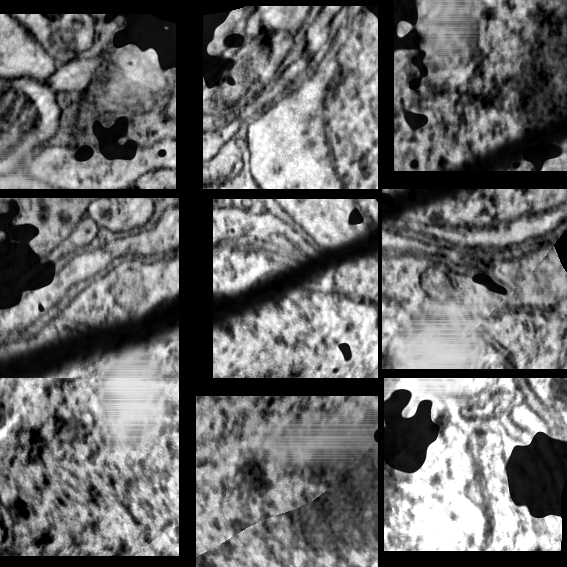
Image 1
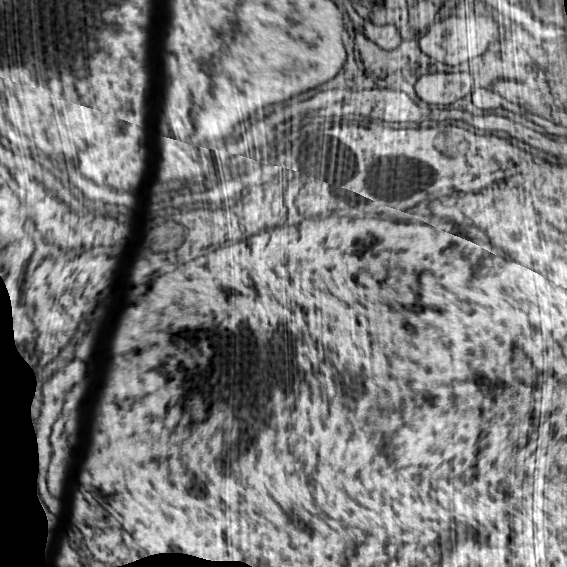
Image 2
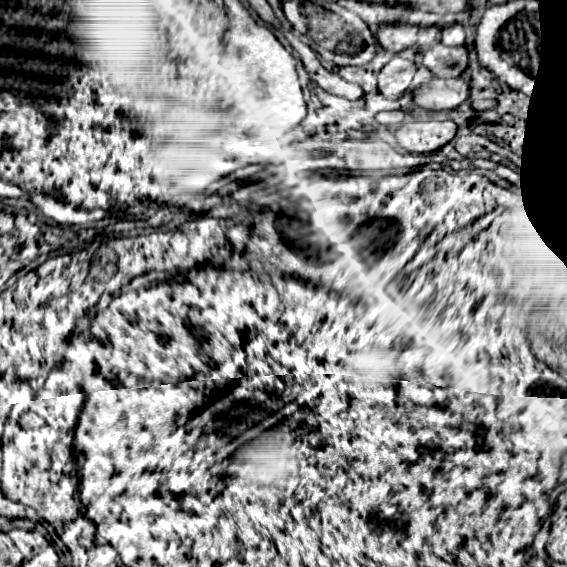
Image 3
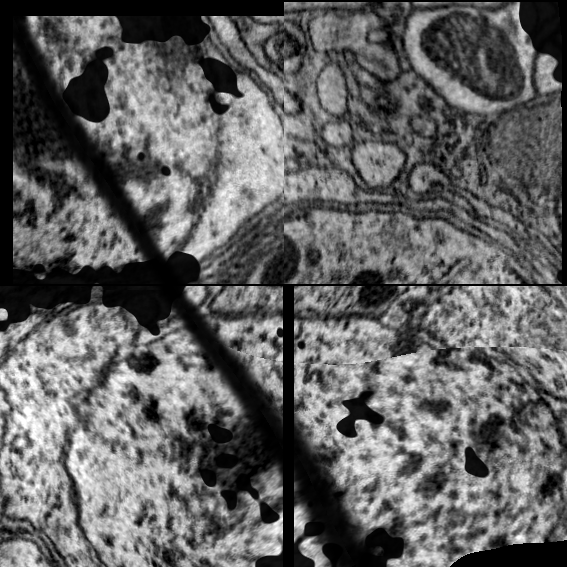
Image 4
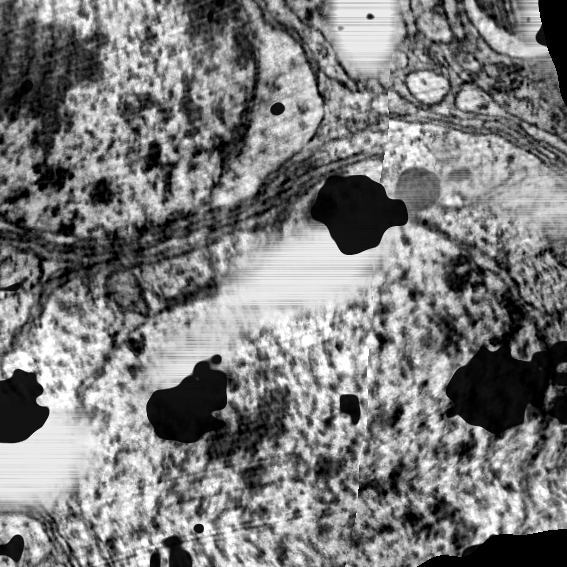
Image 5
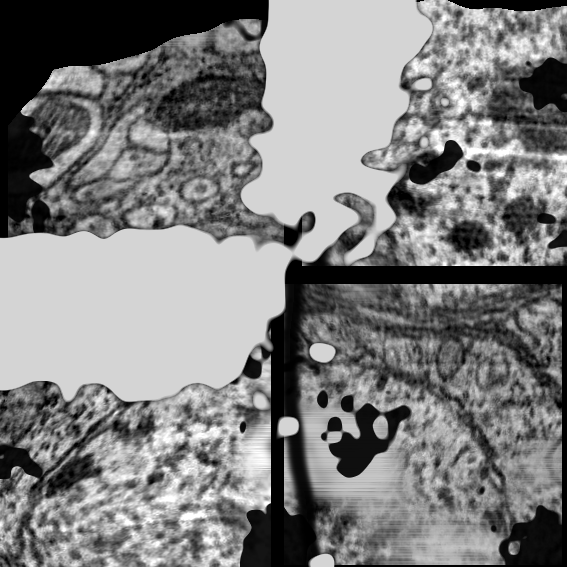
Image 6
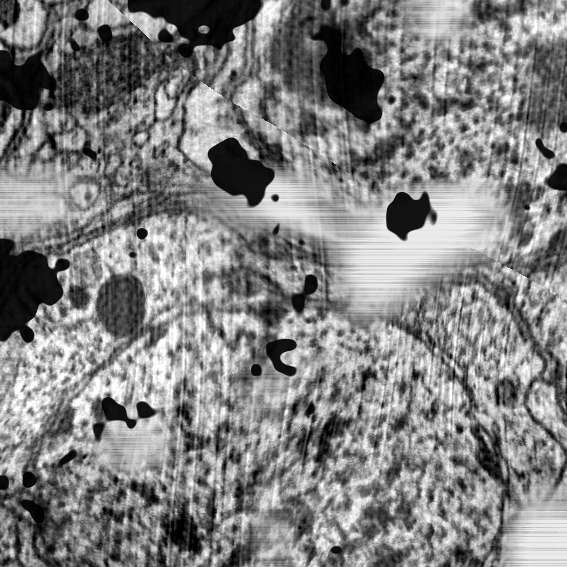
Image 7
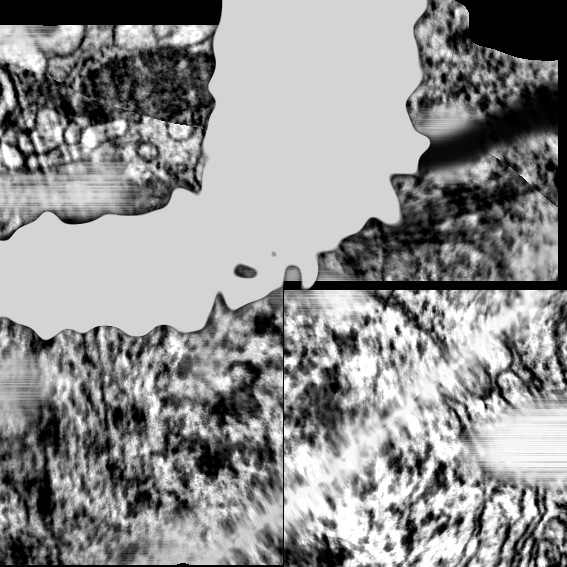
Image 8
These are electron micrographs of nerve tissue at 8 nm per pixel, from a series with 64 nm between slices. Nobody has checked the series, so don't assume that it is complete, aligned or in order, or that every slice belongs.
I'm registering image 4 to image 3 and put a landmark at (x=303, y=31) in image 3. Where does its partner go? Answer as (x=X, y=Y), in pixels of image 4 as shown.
(x=274, y=63)

